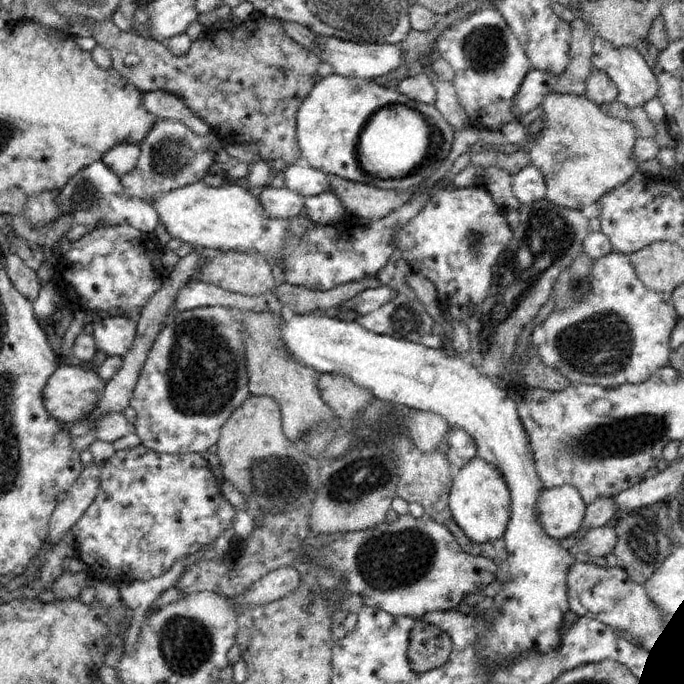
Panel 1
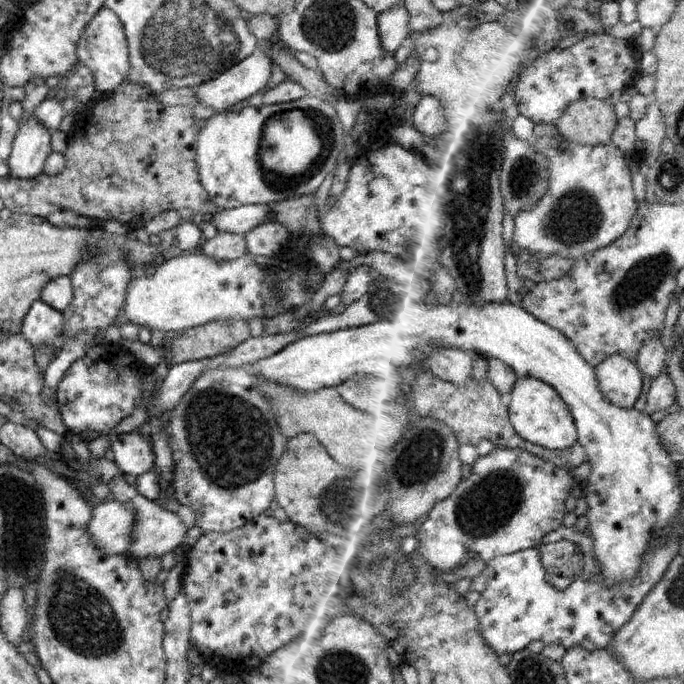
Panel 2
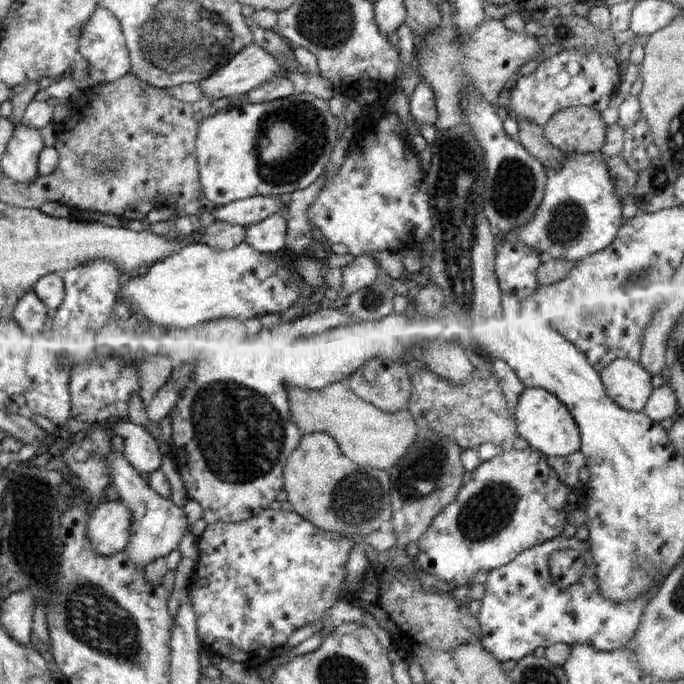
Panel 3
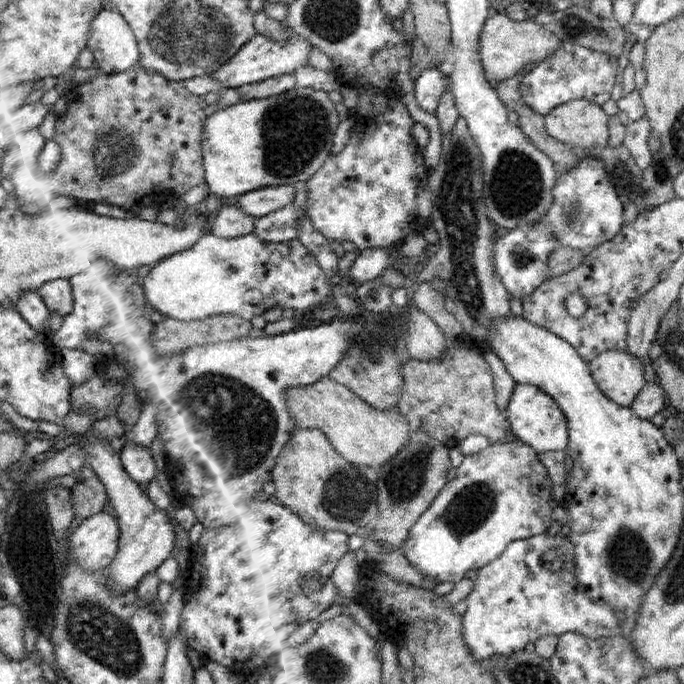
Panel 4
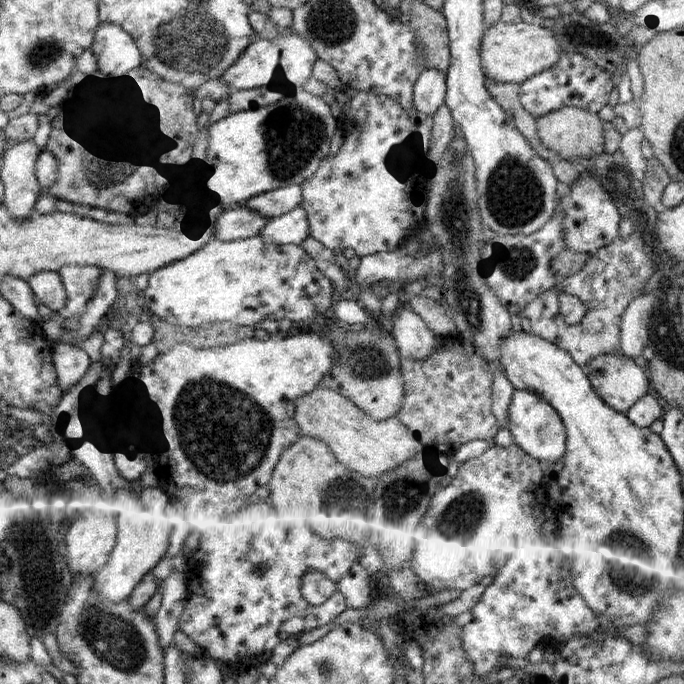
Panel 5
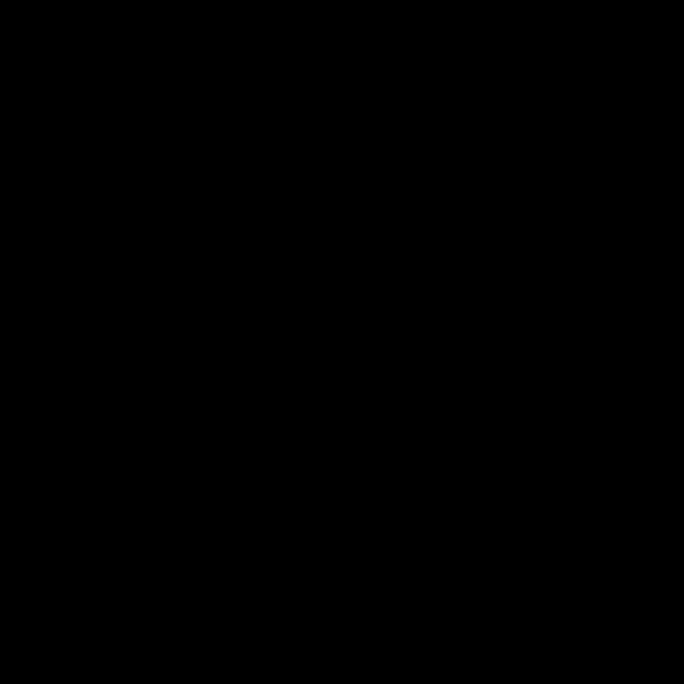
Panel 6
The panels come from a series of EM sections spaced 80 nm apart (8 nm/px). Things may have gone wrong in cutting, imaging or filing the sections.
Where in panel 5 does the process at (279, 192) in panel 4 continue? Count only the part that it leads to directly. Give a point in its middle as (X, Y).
(270, 204)

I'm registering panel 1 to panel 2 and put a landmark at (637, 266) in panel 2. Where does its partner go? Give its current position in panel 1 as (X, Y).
(633, 418)

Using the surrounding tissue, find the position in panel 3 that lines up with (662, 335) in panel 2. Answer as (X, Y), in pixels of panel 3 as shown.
(667, 340)

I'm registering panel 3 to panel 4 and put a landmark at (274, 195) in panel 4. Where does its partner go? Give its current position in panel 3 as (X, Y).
(270, 203)

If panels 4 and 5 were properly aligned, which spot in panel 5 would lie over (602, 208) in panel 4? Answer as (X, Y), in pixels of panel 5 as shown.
(600, 214)

